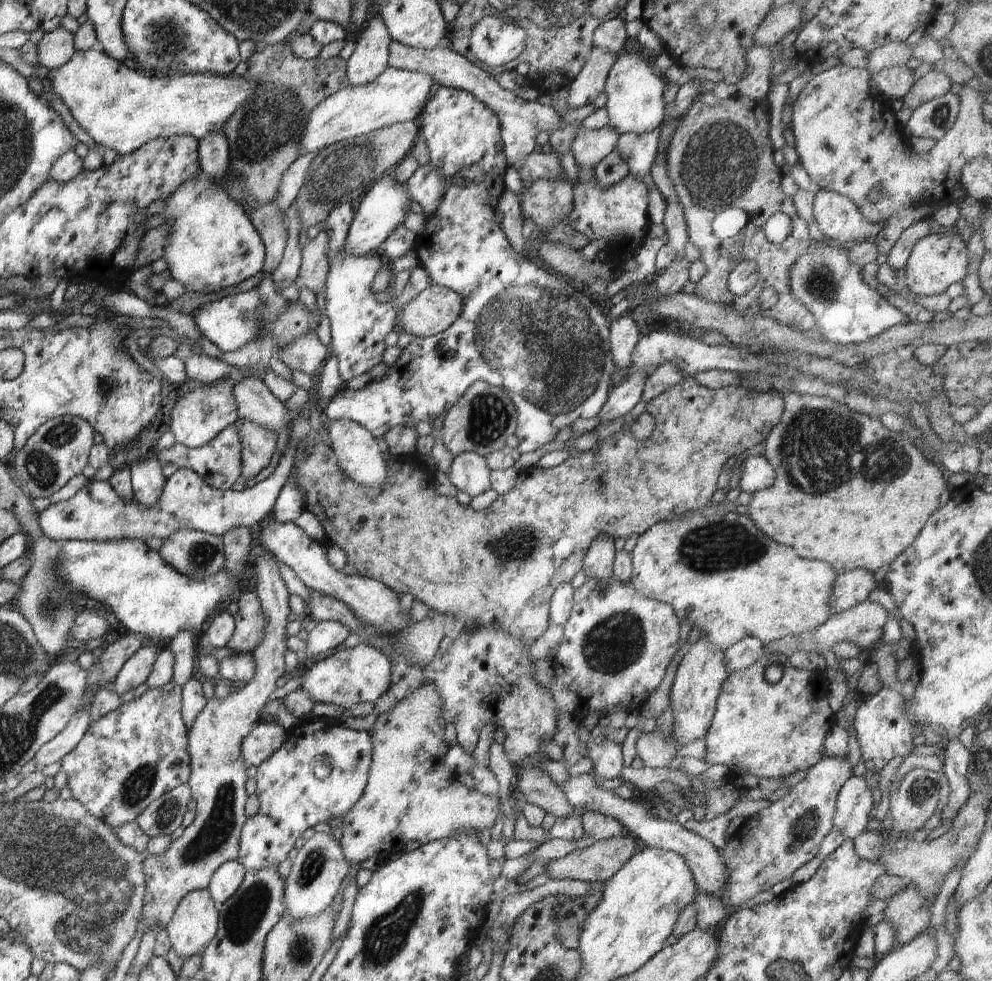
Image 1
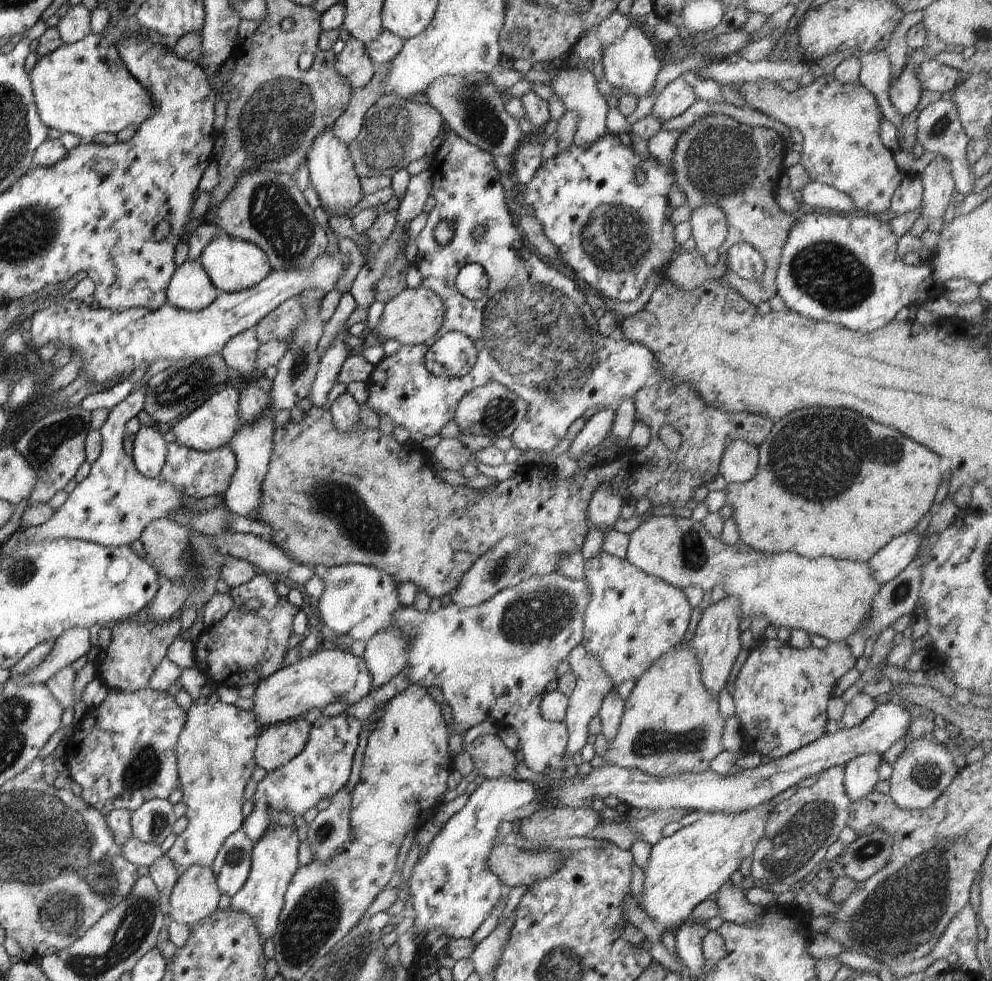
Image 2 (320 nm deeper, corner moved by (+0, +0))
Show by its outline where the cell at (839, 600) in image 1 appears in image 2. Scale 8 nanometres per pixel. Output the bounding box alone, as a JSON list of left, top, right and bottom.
[868,530,922,585]

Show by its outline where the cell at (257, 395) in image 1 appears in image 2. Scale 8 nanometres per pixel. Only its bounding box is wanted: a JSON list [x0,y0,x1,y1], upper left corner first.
[219,328,260,379]

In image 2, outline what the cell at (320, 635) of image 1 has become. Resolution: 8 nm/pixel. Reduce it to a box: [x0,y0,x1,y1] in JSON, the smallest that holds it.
[313,565,401,641]

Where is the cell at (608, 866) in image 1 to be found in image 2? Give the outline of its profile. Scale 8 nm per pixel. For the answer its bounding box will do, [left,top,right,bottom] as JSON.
[488,844,566,888]

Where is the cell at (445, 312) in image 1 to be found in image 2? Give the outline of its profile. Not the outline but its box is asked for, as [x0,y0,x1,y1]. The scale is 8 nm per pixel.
[375,286,444,346]

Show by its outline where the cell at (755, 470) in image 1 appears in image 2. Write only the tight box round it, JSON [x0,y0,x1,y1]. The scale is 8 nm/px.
[719,441,759,484]

